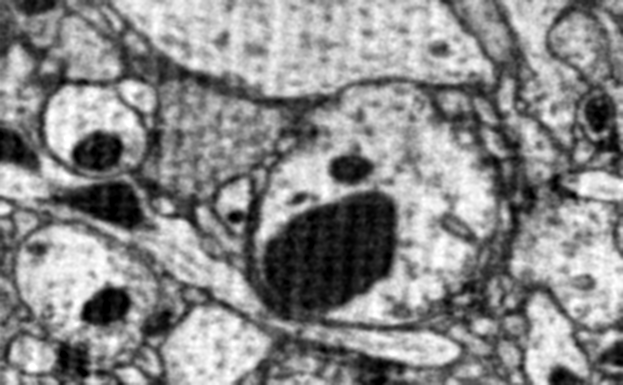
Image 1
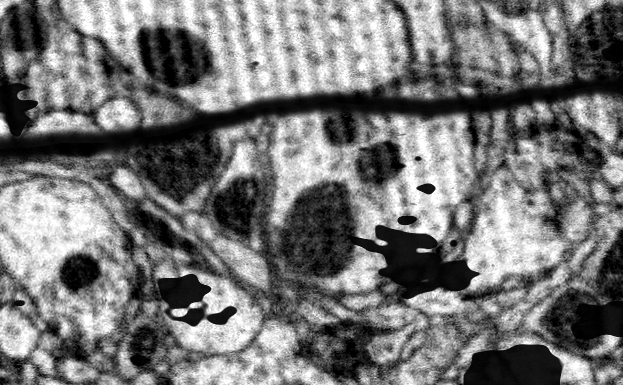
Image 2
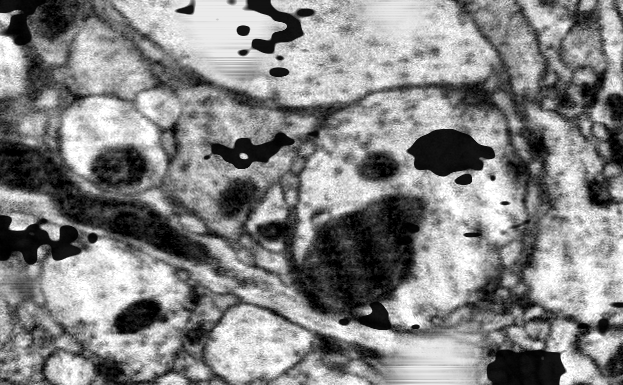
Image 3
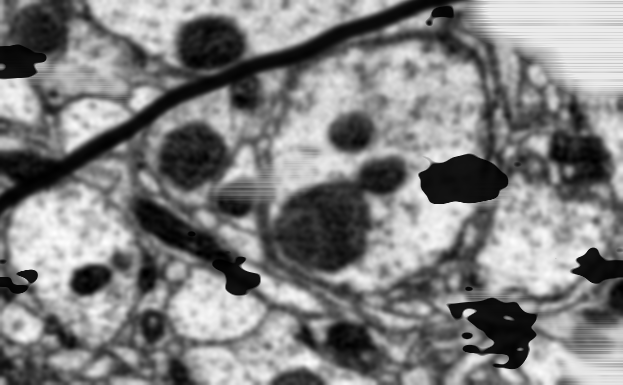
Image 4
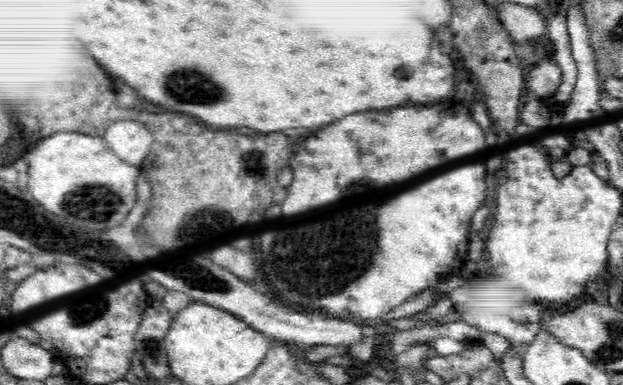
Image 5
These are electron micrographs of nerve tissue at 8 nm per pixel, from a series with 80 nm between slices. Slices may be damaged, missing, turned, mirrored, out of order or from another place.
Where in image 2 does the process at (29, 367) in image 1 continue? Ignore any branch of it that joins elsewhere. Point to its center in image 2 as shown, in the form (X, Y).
(16, 335)

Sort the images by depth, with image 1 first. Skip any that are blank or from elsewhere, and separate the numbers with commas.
1, 3, 5, 4, 2

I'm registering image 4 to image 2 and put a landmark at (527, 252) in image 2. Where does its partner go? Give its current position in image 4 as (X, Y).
(536, 269)

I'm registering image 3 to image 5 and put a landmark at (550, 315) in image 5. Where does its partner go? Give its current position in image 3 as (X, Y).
(565, 328)

